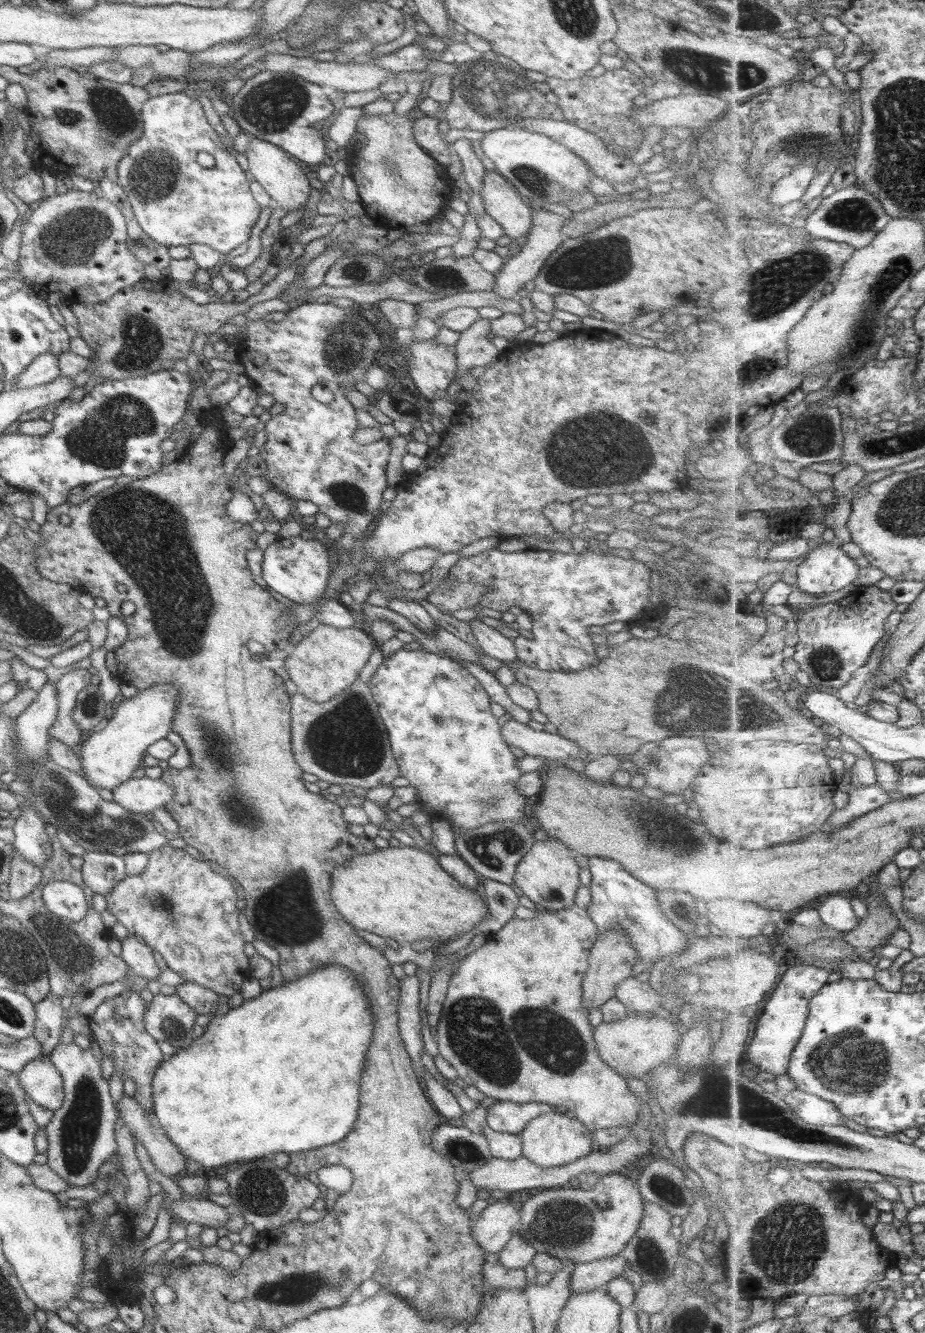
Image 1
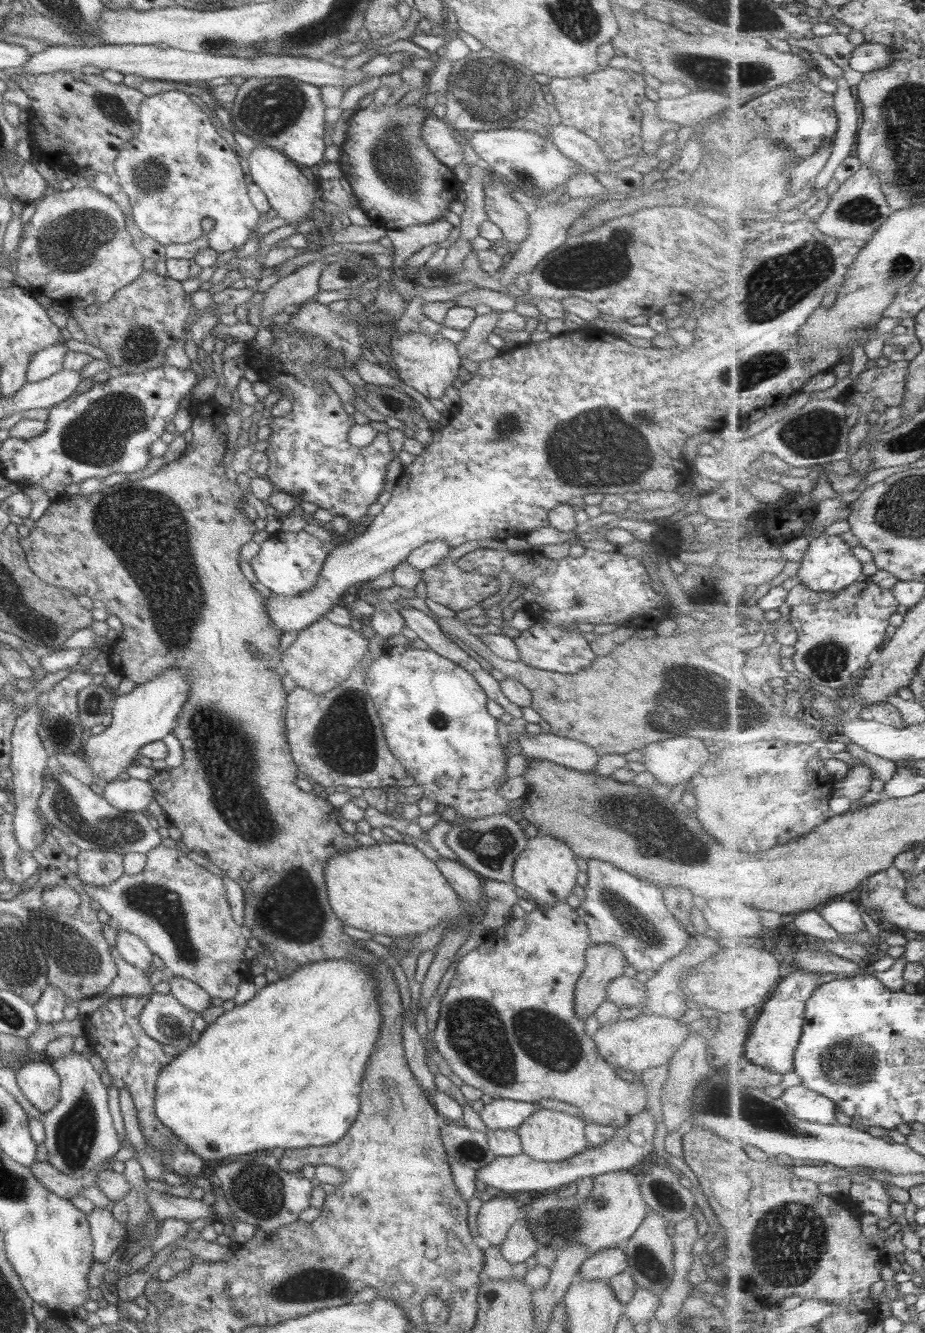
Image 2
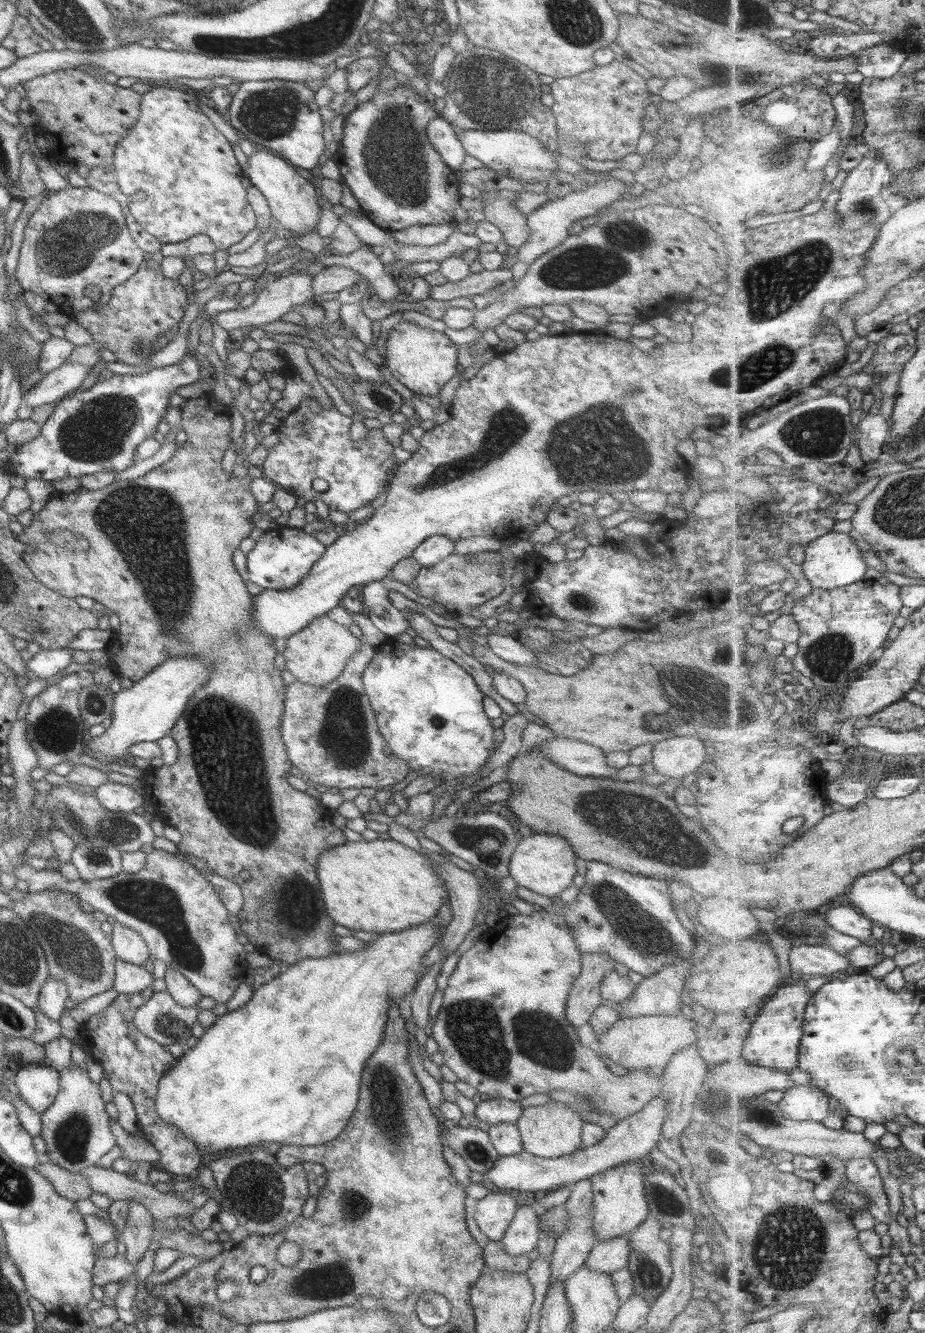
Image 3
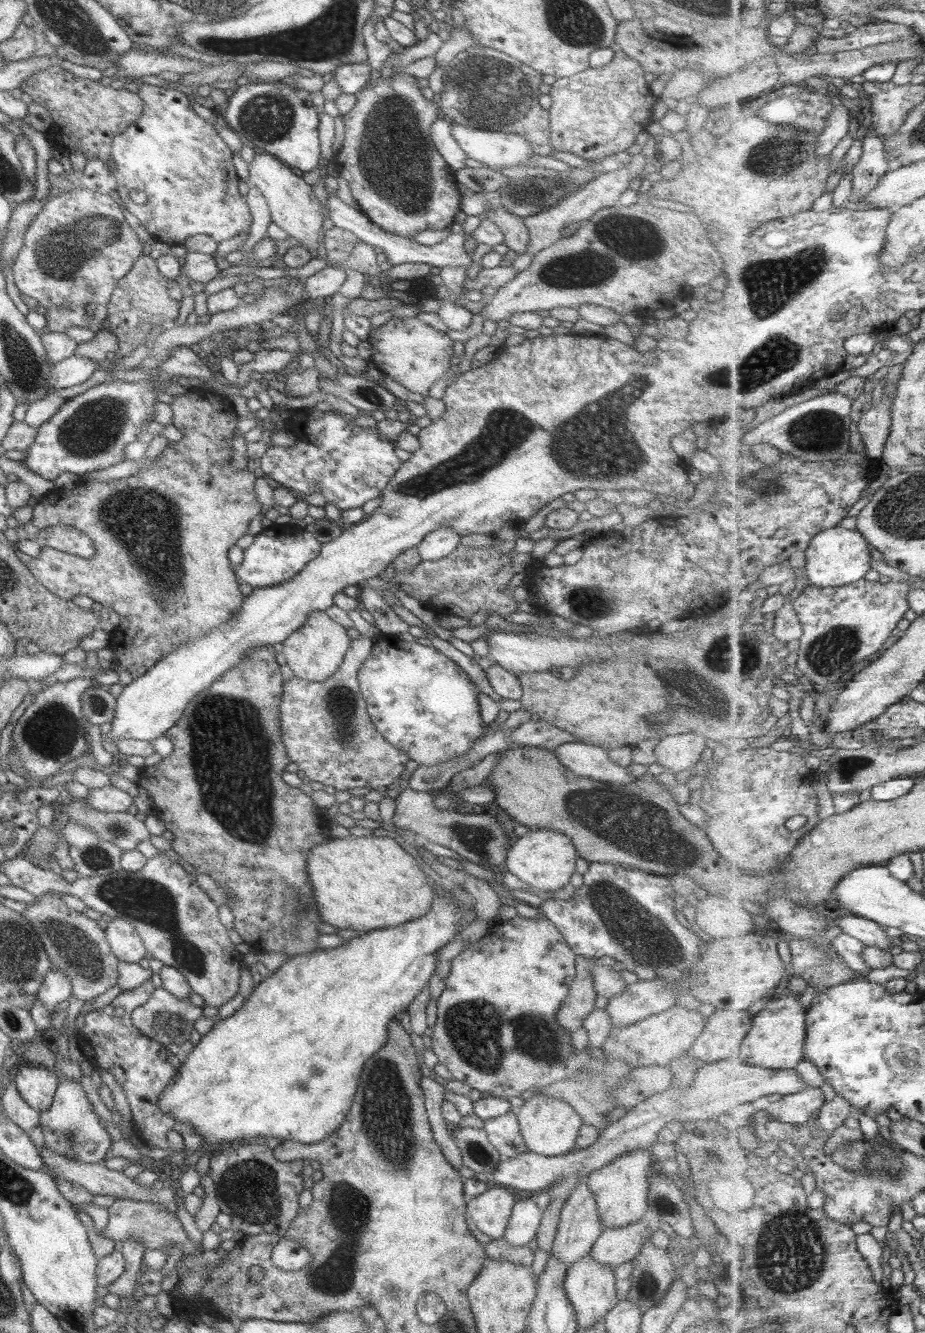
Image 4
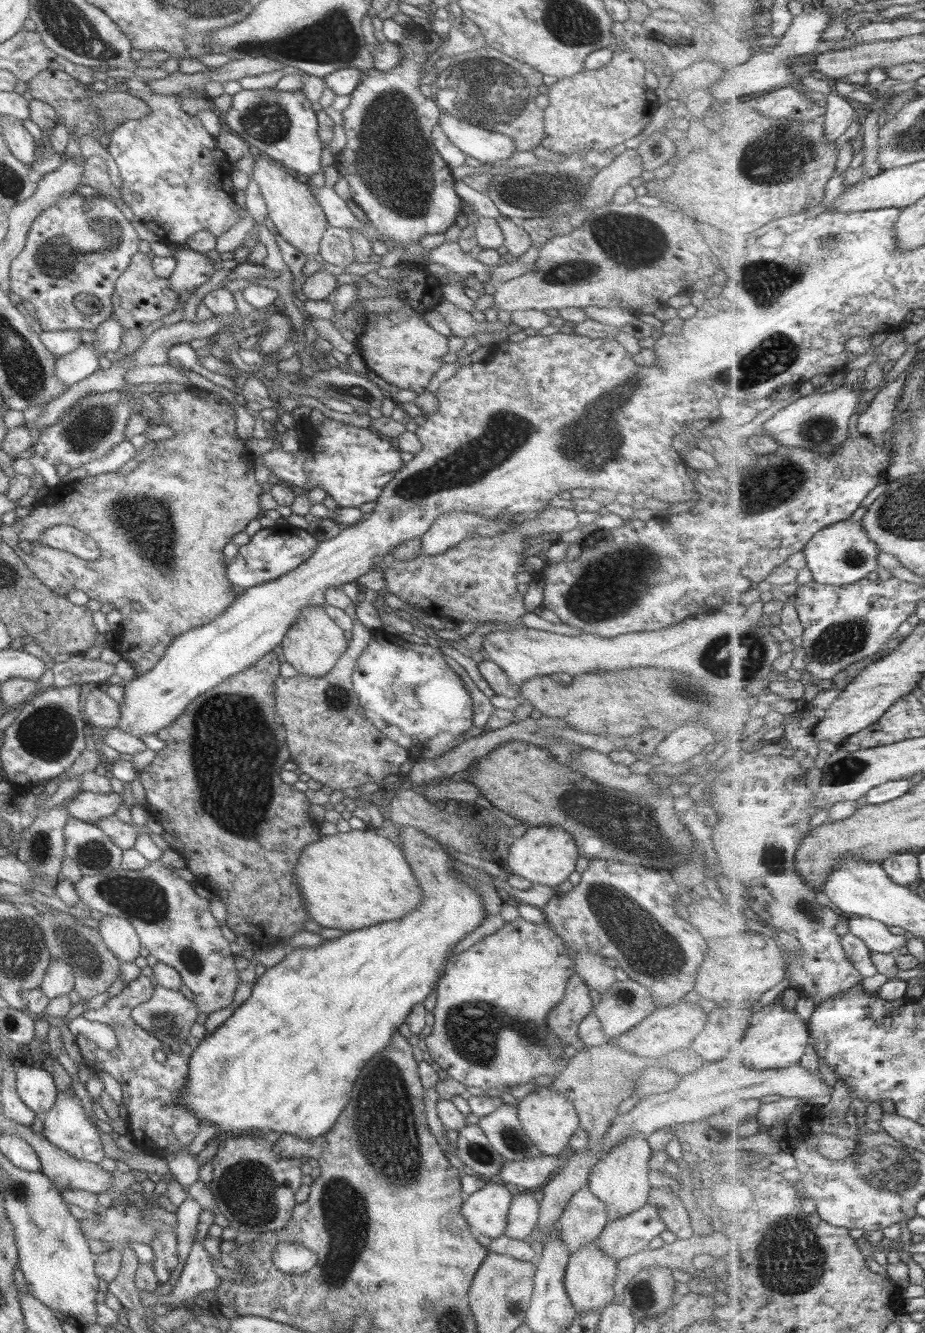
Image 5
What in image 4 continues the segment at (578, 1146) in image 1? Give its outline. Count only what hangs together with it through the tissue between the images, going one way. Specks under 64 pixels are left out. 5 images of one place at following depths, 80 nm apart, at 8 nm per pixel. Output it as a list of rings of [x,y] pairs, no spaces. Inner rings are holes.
[[[536,1093],[525,1099],[525,1102],[514,1111],[527,1152],[550,1157],[574,1150],[575,1139],[582,1123],[579,1116],[566,1102]]]

